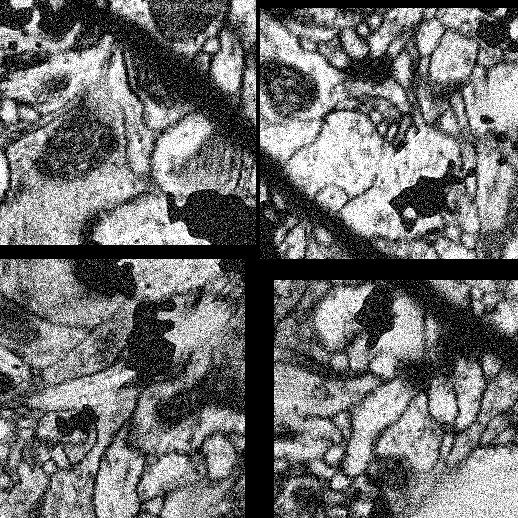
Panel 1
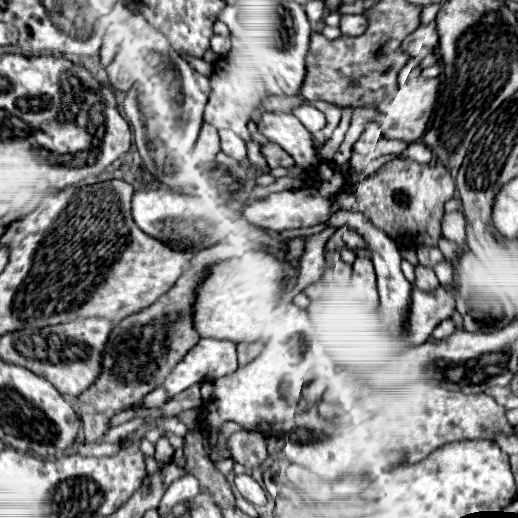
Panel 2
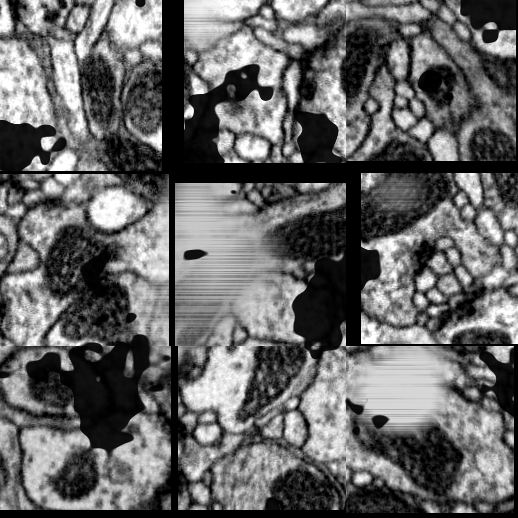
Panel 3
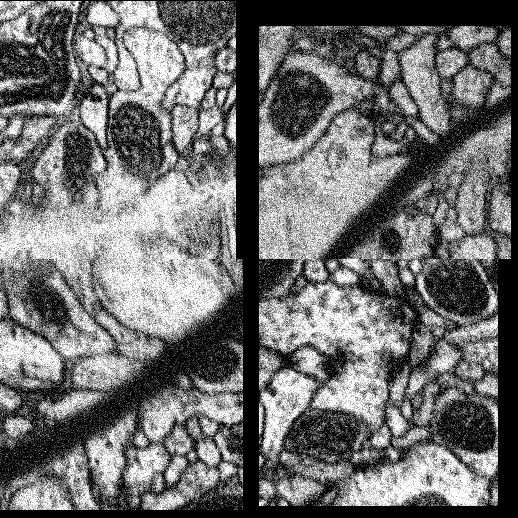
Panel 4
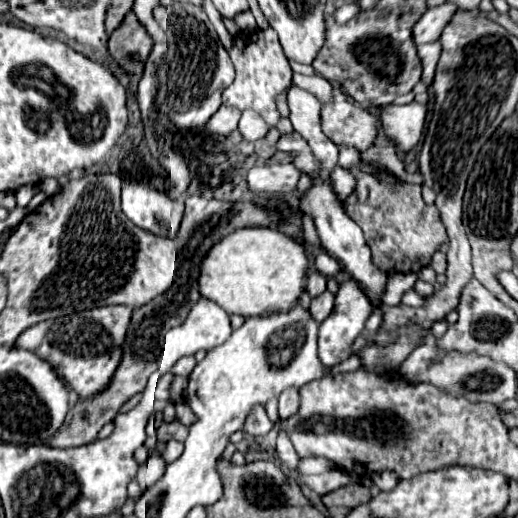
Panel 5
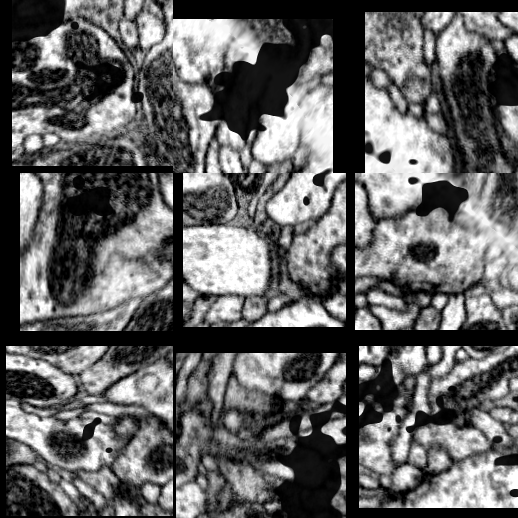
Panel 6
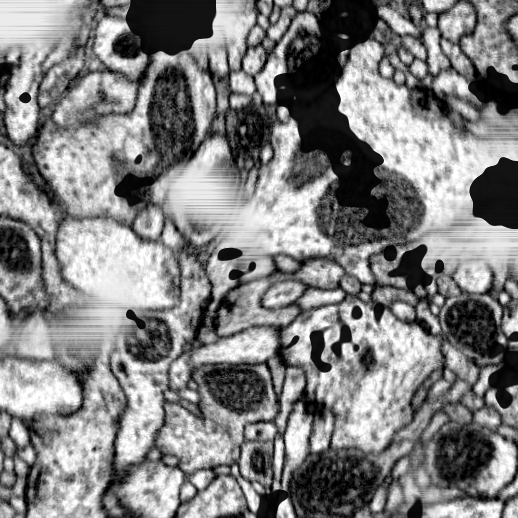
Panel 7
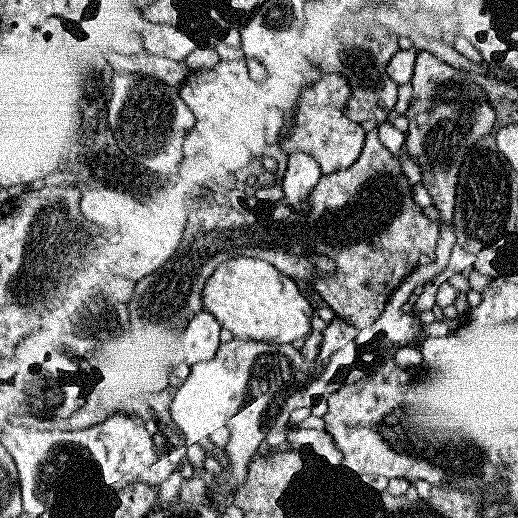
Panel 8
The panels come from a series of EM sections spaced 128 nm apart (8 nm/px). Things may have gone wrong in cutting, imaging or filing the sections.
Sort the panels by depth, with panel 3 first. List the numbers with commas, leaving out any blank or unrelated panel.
3, 8, 5, 2, 6, 1, 4, 7

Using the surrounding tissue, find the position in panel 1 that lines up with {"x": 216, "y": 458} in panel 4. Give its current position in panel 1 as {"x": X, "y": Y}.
{"x": 236, "y": 479}

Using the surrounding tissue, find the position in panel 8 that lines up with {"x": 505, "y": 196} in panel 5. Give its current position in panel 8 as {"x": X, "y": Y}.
{"x": 503, "y": 204}

